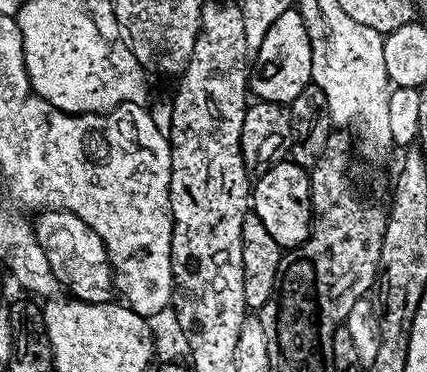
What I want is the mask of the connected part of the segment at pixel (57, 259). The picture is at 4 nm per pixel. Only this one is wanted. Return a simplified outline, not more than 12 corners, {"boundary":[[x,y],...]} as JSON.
{"boundary":[[67,209],[32,221],[44,264],[69,296],[111,300],[100,235]]}

